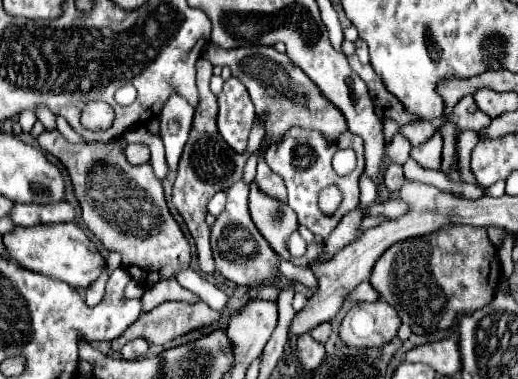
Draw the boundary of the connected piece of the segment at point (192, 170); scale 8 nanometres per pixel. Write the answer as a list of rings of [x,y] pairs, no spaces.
[[[200,58],[198,64],[198,76],[196,76],[196,84],[200,90],[200,106],[194,114],[194,122],[192,122],[192,130],[190,130],[190,138],[184,146],[184,152],[180,156],[180,164],[178,164],[178,176],[174,182],[174,190],[172,190],[172,204],[176,206],[176,210],[180,212],[180,216],[184,218],[186,226],[195,240],[197,247],[197,255],[199,258],[199,267],[204,274],[212,274],[215,272],[215,264],[212,256],[210,244],[209,226],[206,226],[204,218],[206,218],[206,204],[208,200],[224,190],[226,186],[232,186],[234,182],[242,180],[242,170],[246,160],[258,150],[260,142],[262,142],[262,122],[254,122],[252,132],[250,132],[250,142],[248,142],[248,150],[244,150],[242,154],[230,150],[230,146],[226,146],[226,142],[222,140],[222,136],[218,134],[216,128],[216,114],[218,114],[218,102],[216,96],[210,92],[210,78],[212,78],[212,64],[206,58]]]

